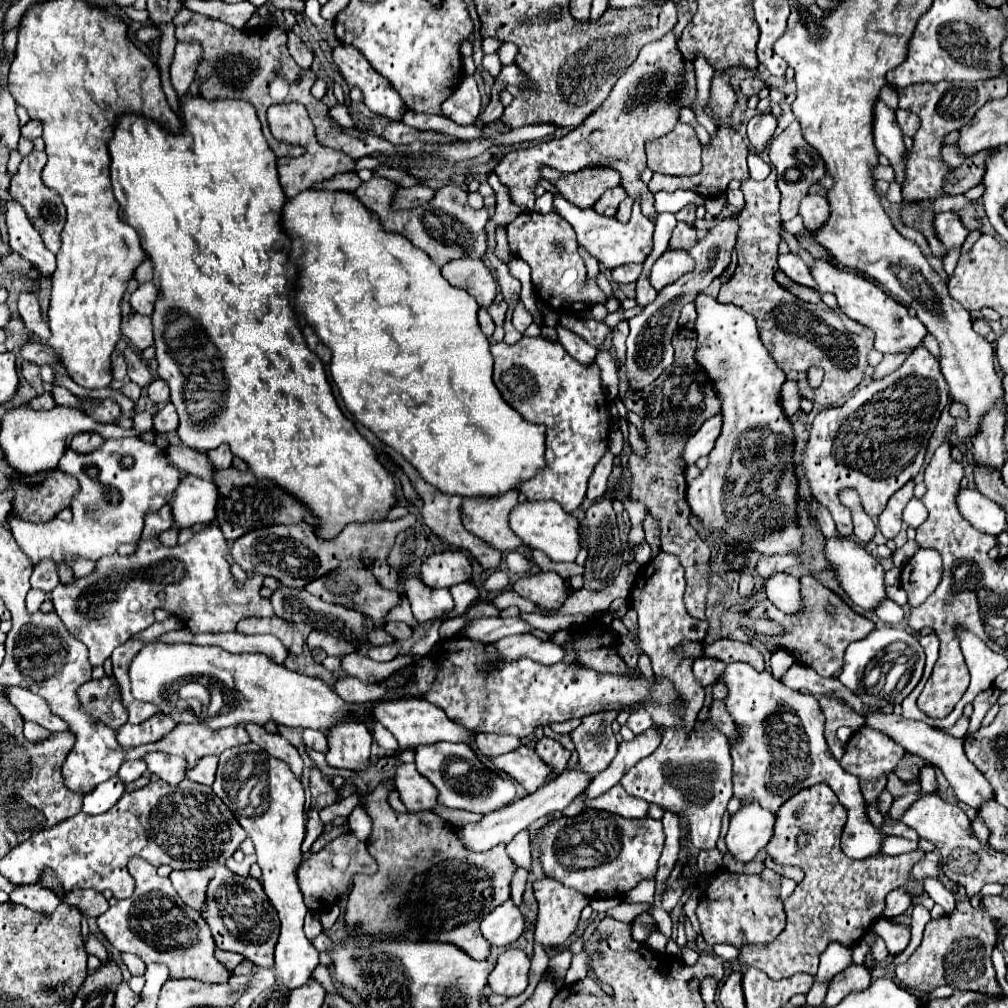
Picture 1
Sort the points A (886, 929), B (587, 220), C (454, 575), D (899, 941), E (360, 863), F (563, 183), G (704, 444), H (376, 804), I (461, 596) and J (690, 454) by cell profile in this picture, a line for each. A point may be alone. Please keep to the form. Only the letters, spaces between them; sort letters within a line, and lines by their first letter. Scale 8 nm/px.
A D
B
C
E
F
G J
H
I

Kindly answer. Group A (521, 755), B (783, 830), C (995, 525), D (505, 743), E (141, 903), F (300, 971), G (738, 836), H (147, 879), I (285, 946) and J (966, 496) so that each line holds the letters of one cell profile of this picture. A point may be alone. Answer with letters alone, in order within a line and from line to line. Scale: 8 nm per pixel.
A
B
C J
D
E H
F I
G

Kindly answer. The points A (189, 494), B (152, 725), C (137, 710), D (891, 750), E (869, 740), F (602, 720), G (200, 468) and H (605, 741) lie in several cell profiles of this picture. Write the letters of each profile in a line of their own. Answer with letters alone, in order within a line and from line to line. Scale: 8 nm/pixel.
A
B
C
D E
F H
G

